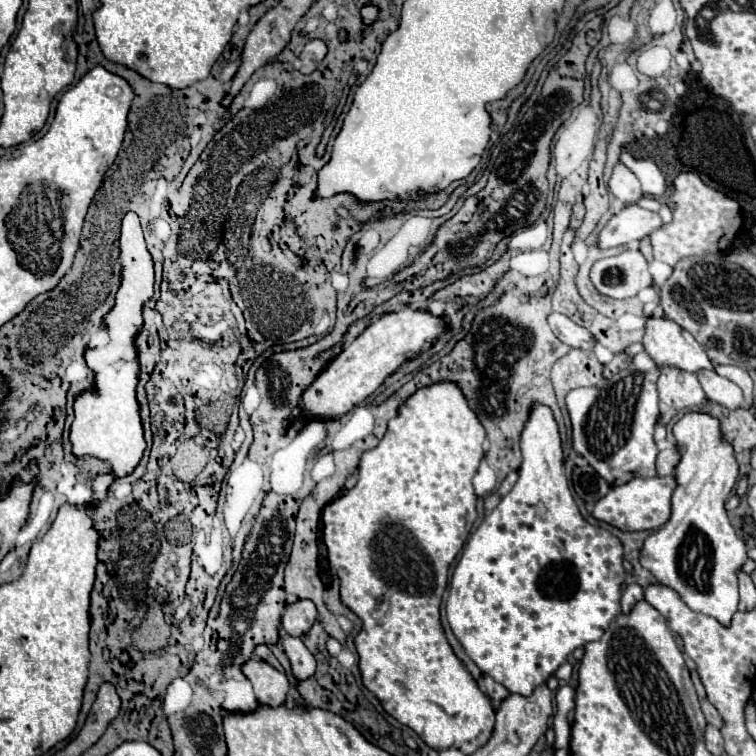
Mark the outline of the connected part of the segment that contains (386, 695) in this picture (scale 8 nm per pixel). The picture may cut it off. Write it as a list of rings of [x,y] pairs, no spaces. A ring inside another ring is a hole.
[[[445,381],[445,383],[431,385],[429,389],[419,389],[413,397],[409,397],[405,401],[405,405],[401,405],[399,415],[389,421],[389,429],[387,429],[385,437],[381,439],[381,443],[375,449],[361,455],[357,485],[351,491],[345,491],[339,499],[335,499],[333,503],[329,503],[323,509],[323,541],[329,551],[329,565],[331,565],[331,569],[337,571],[337,575],[341,579],[341,599],[353,613],[357,613],[363,619],[363,629],[355,637],[363,685],[377,695],[377,699],[383,703],[383,709],[391,717],[395,717],[399,723],[411,727],[431,749],[441,751],[441,749],[455,747],[455,749],[463,751],[465,755],[473,755],[481,745],[485,745],[485,741],[489,741],[489,733],[493,731],[495,711],[491,709],[489,699],[477,687],[473,677],[469,677],[469,671],[465,669],[465,665],[461,665],[461,661],[457,661],[457,657],[447,641],[445,629],[441,627],[442,614],[440,612],[439,619],[439,605],[441,605],[441,599],[443,599],[443,593],[447,587],[449,565],[455,561],[457,553],[463,549],[463,545],[471,533],[471,527],[477,519],[477,509],[475,509],[477,497],[475,497],[471,479],[477,473],[477,467],[483,459],[483,441],[485,441],[485,429],[477,421],[477,415],[469,409],[469,405],[465,405],[465,397],[461,397],[461,389],[457,389],[457,385]]]

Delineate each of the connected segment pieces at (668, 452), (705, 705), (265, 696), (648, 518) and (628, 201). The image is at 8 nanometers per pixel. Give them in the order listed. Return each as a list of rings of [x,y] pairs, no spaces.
[[[667,443],[661,449],[659,457],[657,457],[657,471],[659,471],[659,475],[675,473],[675,467],[677,467],[679,461],[681,461],[681,453],[677,451],[677,447],[673,443]]]
[[[703,699],[703,701],[701,701],[701,709],[703,709],[703,713],[705,713],[707,723],[711,723],[711,725],[713,725],[713,727],[717,727],[717,729],[721,729],[721,727],[723,727],[723,719],[721,719],[721,715],[717,713],[717,709],[715,709],[707,699]]]
[[[253,659],[243,665],[243,673],[249,677],[259,703],[269,707],[279,707],[285,703],[289,691],[289,679],[285,673],[277,671],[269,663],[257,663]]]
[[[637,477],[621,487],[613,487],[601,501],[595,503],[593,517],[605,521],[613,527],[623,531],[645,531],[645,529],[659,529],[671,517],[671,495],[677,487],[673,477]]]
[[[617,163],[617,167],[613,169],[613,175],[609,179],[609,191],[625,207],[639,203],[639,199],[643,197],[639,179],[623,163]]]

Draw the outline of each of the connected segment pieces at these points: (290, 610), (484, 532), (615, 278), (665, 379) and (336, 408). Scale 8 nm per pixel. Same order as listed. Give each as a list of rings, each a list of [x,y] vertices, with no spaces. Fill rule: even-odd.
[[[297,601],[289,607],[285,607],[283,619],[281,619],[281,629],[283,633],[291,635],[291,637],[301,637],[305,635],[313,623],[317,621],[317,609],[313,605],[313,601]]]
[[[535,405],[535,409],[531,411],[529,421],[525,423],[525,429],[521,435],[521,453],[523,453],[523,463],[521,463],[519,479],[517,479],[515,487],[501,499],[501,503],[483,519],[483,523],[477,527],[477,531],[469,537],[469,541],[463,549],[463,555],[455,565],[455,571],[451,577],[451,587],[449,587],[449,599],[445,603],[445,613],[447,613],[447,621],[451,625],[453,635],[459,639],[459,643],[463,645],[465,653],[473,659],[473,663],[483,673],[491,675],[497,683],[507,687],[509,693],[529,697],[537,687],[545,685],[551,675],[555,675],[559,665],[565,663],[567,657],[575,649],[583,647],[585,643],[601,639],[601,635],[605,633],[609,623],[621,613],[621,585],[627,581],[627,575],[623,569],[623,543],[611,531],[587,523],[581,517],[577,503],[573,501],[567,477],[563,473],[563,451],[561,451],[559,429],[553,419],[553,413],[549,413],[549,409],[545,409],[545,405]]]
[[[625,251],[597,261],[591,269],[591,281],[603,295],[613,299],[633,297],[653,283],[641,251]]]
[[[661,369],[657,381],[659,399],[679,411],[697,409],[707,403],[707,397],[693,373],[677,373],[677,369]]]
[[[405,307],[381,315],[371,323],[347,349],[343,349],[335,361],[317,377],[317,381],[303,393],[301,417],[311,415],[317,419],[339,419],[349,413],[355,405],[365,401],[391,373],[399,369],[401,363],[417,357],[423,351],[423,345],[435,341],[449,331],[449,325],[443,317],[435,317],[427,311],[415,311]]]

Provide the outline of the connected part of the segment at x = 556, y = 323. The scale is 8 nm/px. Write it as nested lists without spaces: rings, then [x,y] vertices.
[[[551,313],[549,325],[551,325],[553,333],[573,349],[579,349],[581,343],[593,343],[595,341],[593,335],[585,327],[575,325],[573,321],[569,321],[569,317],[565,317],[561,313]]]

